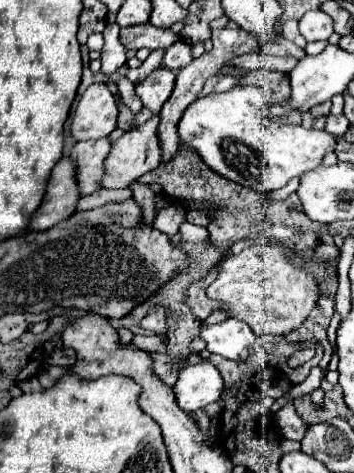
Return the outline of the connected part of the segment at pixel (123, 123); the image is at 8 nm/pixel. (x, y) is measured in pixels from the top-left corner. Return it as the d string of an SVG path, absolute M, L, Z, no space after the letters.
M117 101L117 109L119 109L119 117L117 117L117 127L123 129L123 131L131 131L133 129L133 119L135 115L127 109L125 103L119 103Z

